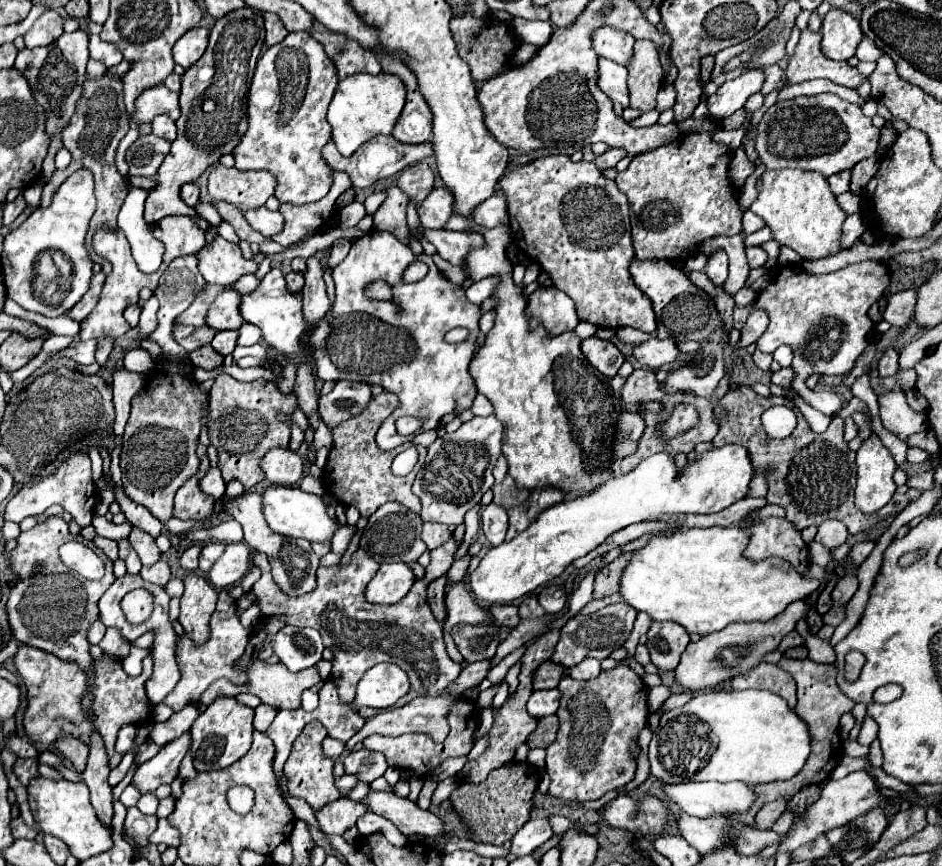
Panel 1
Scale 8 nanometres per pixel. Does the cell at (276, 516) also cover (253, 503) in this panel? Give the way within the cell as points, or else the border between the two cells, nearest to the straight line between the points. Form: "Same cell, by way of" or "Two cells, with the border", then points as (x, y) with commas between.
Two cells, with the border (261, 490), (264, 505), (263, 513), (269, 527), (275, 533), (295, 539), (306, 539), (312, 544)

